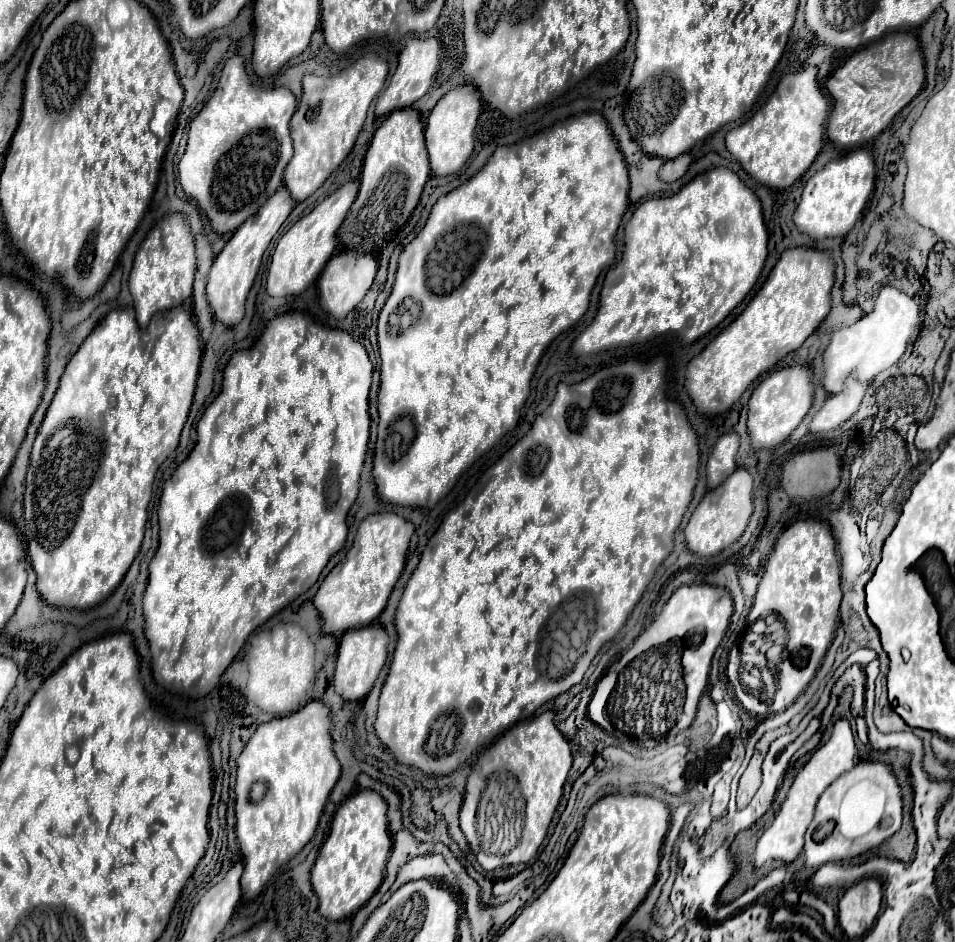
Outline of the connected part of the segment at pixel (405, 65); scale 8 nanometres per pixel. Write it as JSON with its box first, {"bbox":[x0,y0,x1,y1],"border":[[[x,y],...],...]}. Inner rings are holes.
{"bbox":[375,38,439,116],"border":[[[411,38],[407,42],[405,50],[399,54],[399,66],[397,66],[389,86],[385,88],[385,92],[377,100],[375,114],[377,116],[387,116],[397,108],[411,106],[415,100],[419,100],[429,90],[437,68],[439,68],[439,40],[437,38],[427,38],[427,40]]]}

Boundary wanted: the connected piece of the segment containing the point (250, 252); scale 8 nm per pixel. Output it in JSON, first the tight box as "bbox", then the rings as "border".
{"bbox":[207,186,295,326],"border":[[[281,186],[261,208],[257,214],[249,216],[249,220],[245,220],[245,224],[241,224],[241,228],[235,230],[235,234],[229,238],[229,242],[225,244],[225,248],[219,252],[219,256],[215,258],[211,270],[209,270],[209,280],[207,280],[207,302],[213,310],[215,320],[223,322],[225,326],[235,326],[243,320],[245,316],[245,300],[247,294],[253,286],[253,280],[259,272],[261,260],[265,250],[269,248],[273,236],[277,234],[277,230],[281,228],[281,224],[287,220],[287,216],[291,214],[295,202],[289,196],[289,192]]]}

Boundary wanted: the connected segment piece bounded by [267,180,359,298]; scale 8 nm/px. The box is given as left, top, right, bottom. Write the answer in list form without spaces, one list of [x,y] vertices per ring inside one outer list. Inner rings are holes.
[[[357,180],[347,182],[345,186],[335,190],[329,198],[325,198],[319,206],[315,206],[307,216],[303,216],[299,222],[295,222],[287,234],[281,236],[281,240],[275,246],[273,260],[271,260],[269,274],[267,274],[267,294],[269,296],[279,298],[279,296],[301,294],[319,278],[321,270],[325,268],[325,264],[329,262],[329,258],[335,252],[337,230],[339,230],[341,222],[345,220],[347,210],[355,202],[357,192],[359,192],[359,182]]]

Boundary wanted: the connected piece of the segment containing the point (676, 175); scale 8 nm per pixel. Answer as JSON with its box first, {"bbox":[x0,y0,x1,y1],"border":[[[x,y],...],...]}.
{"bbox":[659,154,693,182],"border":[[[681,154],[681,156],[673,158],[673,160],[667,160],[661,166],[661,170],[659,170],[659,178],[663,182],[675,182],[675,180],[679,180],[687,172],[691,162],[693,162],[693,158],[689,154]]]}

